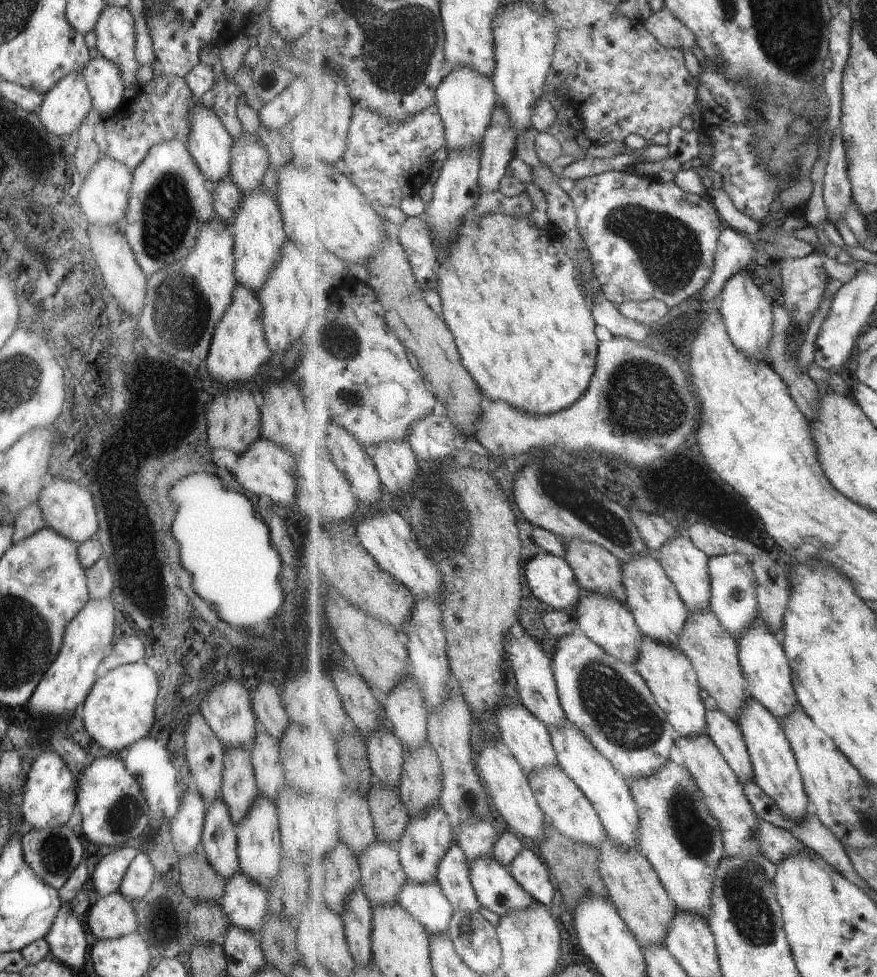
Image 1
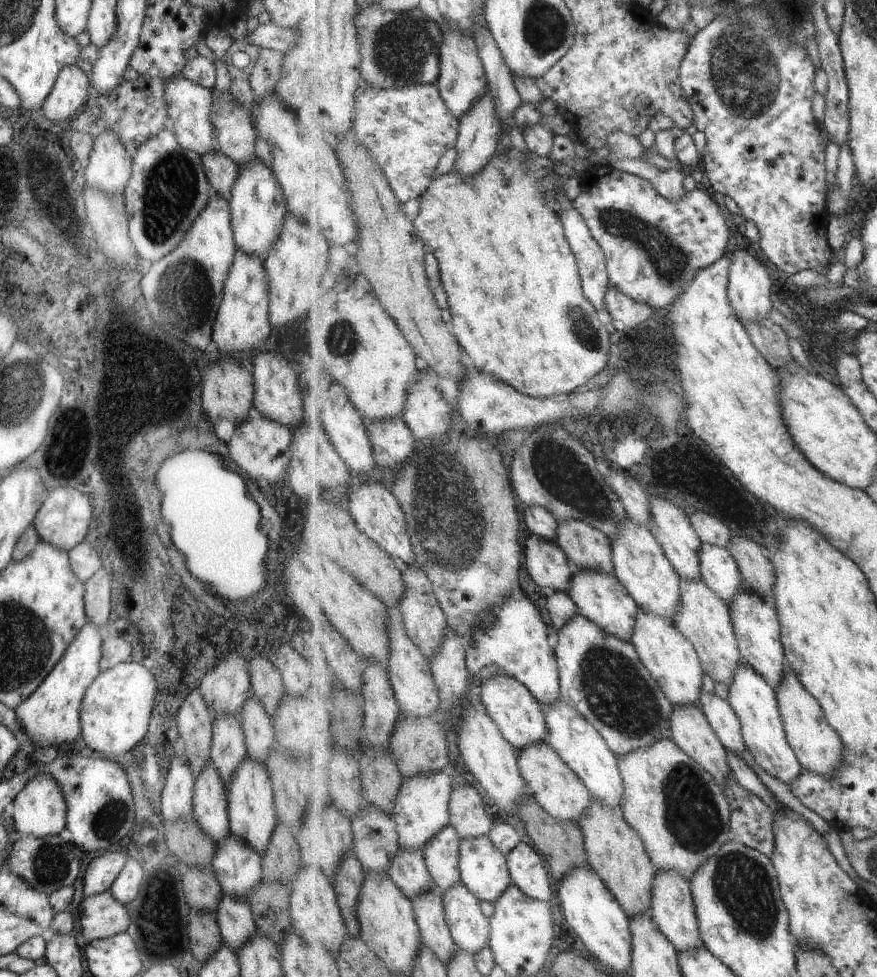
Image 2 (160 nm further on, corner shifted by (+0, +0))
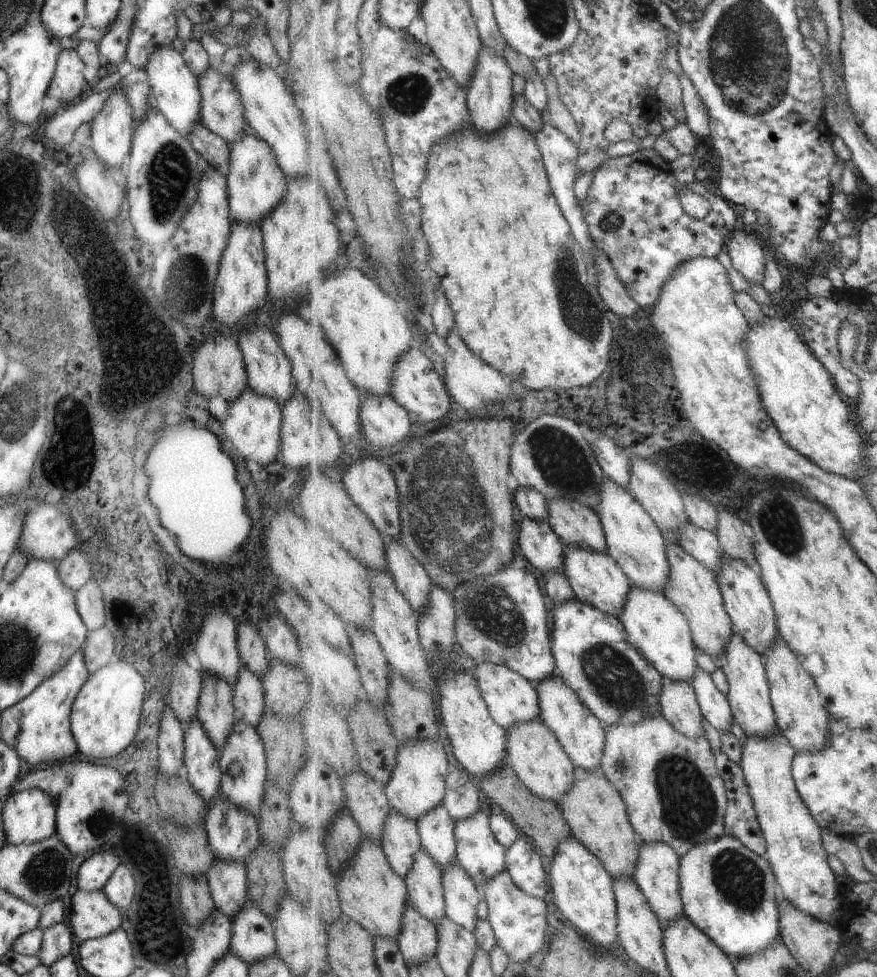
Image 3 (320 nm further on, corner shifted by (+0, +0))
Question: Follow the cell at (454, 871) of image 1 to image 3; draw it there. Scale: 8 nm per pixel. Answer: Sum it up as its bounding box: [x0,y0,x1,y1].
[417,803,457,871]

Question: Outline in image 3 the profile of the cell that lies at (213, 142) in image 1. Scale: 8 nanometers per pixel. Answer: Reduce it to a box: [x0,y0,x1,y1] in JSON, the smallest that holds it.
[144,45,200,136]

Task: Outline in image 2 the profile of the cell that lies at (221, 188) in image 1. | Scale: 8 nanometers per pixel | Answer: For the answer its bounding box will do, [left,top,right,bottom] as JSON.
[200,152,238,201]

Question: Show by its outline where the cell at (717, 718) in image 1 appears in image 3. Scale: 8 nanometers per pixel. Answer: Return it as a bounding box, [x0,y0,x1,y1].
[692,669,735,732]

